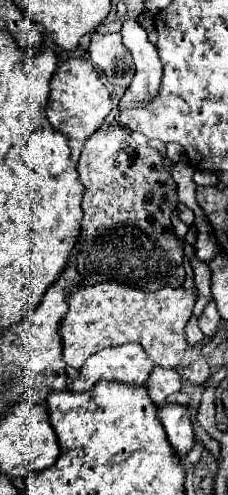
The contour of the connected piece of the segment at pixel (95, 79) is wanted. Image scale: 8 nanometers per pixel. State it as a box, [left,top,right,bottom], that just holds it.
[47,59,111,141]

